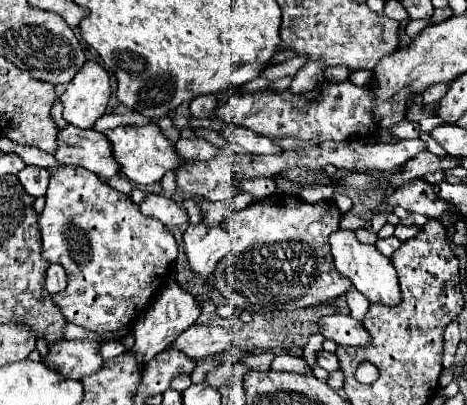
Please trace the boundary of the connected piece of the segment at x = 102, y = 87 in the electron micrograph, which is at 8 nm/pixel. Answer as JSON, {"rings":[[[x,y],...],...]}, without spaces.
{"rings":[[[87,62],[61,94],[63,118],[77,128],[93,128],[111,98],[109,74],[97,62]]]}

